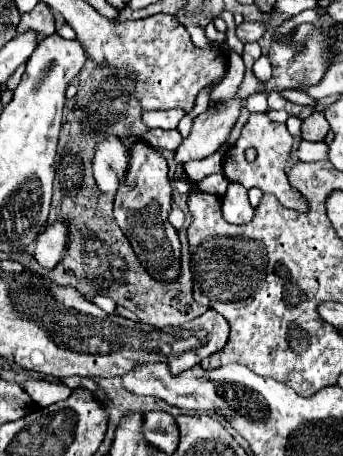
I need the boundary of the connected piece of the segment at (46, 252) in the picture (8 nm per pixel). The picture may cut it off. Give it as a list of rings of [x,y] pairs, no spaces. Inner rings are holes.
[[[55,222],[39,234],[39,238],[35,242],[33,256],[37,258],[37,262],[43,268],[53,270],[57,266],[57,262],[61,262],[65,246],[67,246],[67,224]]]

